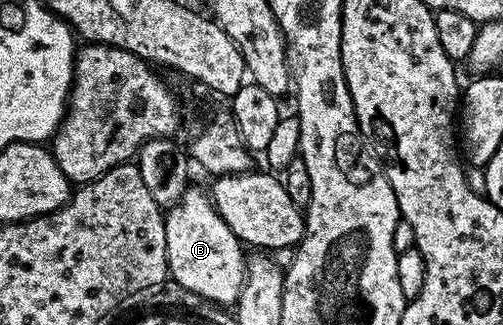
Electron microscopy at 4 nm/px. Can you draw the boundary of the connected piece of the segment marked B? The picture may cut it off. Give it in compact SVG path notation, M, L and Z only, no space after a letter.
M191 186L165 213L166 241L168 242L169 279L200 294L204 302L219 306L237 305L242 283L246 280L247 257L242 256L242 241L228 230L228 222L220 218L218 208L210 198L209 191L202 192Z

